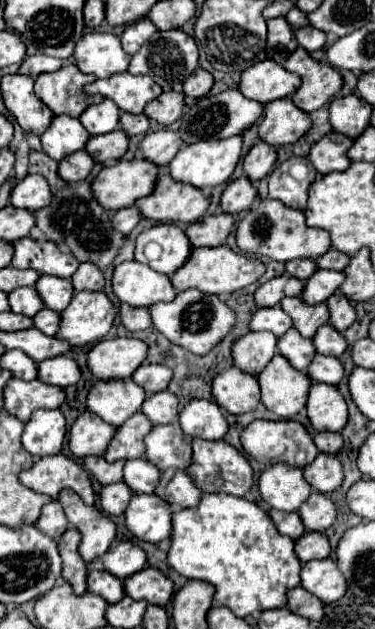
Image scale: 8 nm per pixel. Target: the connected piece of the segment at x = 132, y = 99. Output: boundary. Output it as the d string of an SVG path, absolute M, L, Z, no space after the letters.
M122 72L106 80L96 80L84 86L84 90L88 94L98 92L104 98L114 100L122 112L130 114L142 114L144 106L162 92L162 88L150 76L134 76L130 72Z

